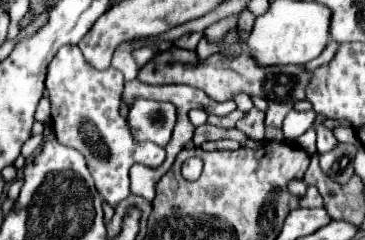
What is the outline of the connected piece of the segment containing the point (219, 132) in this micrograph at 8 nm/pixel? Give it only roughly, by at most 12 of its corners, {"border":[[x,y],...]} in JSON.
{"border":[[212,124],[196,128],[192,142],[236,140],[243,146],[248,137],[236,128],[224,129]]}

